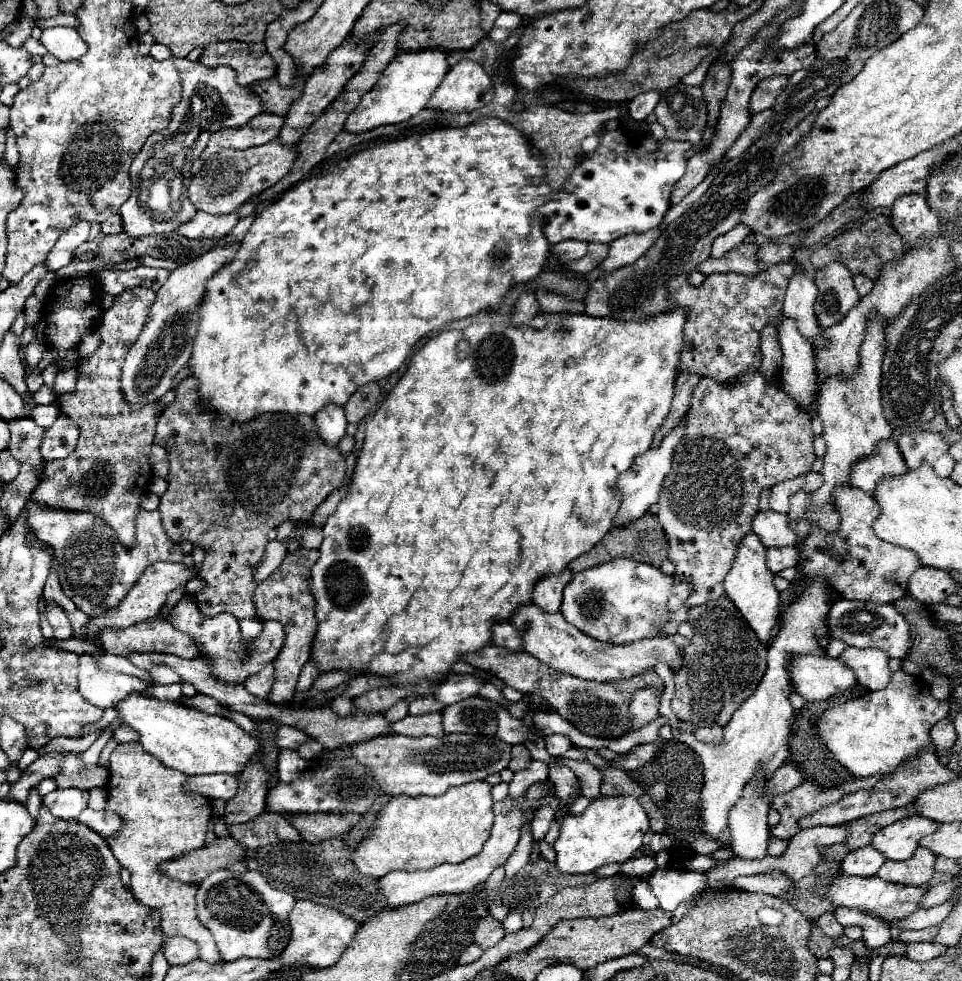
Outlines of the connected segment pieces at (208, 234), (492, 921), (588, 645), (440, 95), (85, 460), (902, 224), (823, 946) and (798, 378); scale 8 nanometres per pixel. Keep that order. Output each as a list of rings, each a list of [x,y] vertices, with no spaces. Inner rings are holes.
[[[245,205],[227,215],[211,215],[205,211],[197,211],[191,221],[187,221],[179,227],[179,233],[189,239],[215,239],[215,235],[219,235],[219,237],[229,235],[231,229],[237,225],[239,217],[245,217],[251,213],[253,213],[253,205]]]
[[[485,915],[483,919],[479,919],[477,929],[475,929],[475,943],[481,945],[483,949],[499,943],[503,939],[503,925],[501,921],[497,921],[493,915]]]
[[[529,603],[527,607],[521,607],[511,615],[511,625],[521,633],[523,637],[523,649],[537,657],[539,661],[547,663],[549,667],[581,677],[581,679],[591,679],[591,681],[613,681],[613,679],[623,679],[631,677],[635,673],[641,673],[645,669],[653,669],[655,661],[661,659],[669,667],[677,663],[677,647],[663,637],[651,637],[651,639],[641,639],[635,643],[625,643],[625,645],[613,645],[613,643],[603,643],[597,639],[591,639],[589,635],[583,635],[577,627],[571,627],[567,619],[563,619],[561,613],[545,613],[541,607],[535,603]]]
[[[461,59],[447,73],[447,79],[429,99],[429,109],[473,111],[493,99],[493,79],[485,67],[471,59]]]
[[[131,287],[119,293],[113,305],[101,313],[99,347],[89,359],[79,363],[75,391],[59,395],[61,413],[71,417],[81,431],[79,443],[65,459],[45,463],[43,479],[29,495],[29,503],[65,511],[87,511],[103,519],[115,529],[117,539],[125,549],[135,545],[135,517],[153,477],[149,467],[149,447],[153,445],[161,401],[143,407],[127,403],[127,399],[123,399],[123,389],[119,387],[119,375],[123,359],[139,337],[153,301],[155,293],[151,289]]]
[[[917,193],[901,195],[891,207],[891,223],[909,245],[915,245],[927,235],[941,229],[941,219],[927,207],[927,201]]]
[[[811,921],[811,939],[807,941],[807,947],[811,947],[811,953],[815,957],[829,957],[829,951],[833,947],[843,947],[845,949],[845,935],[839,937],[839,939],[831,939],[819,929],[817,921]]]
[[[781,317],[777,337],[783,351],[781,387],[795,399],[795,403],[807,409],[813,403],[815,391],[813,345],[799,333],[797,323],[791,317]]]

